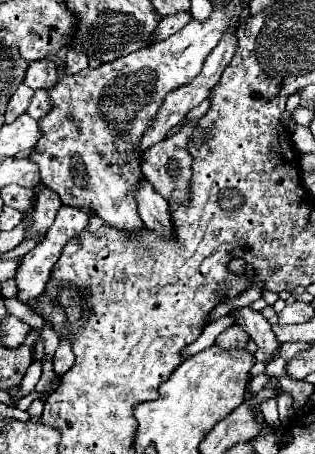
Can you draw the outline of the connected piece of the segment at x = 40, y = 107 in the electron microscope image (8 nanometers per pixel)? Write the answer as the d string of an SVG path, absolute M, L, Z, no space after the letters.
M35 90L33 98L31 98L31 104L29 104L29 114L39 120L43 116L43 112L49 110L49 98L47 98L47 92L45 90Z

